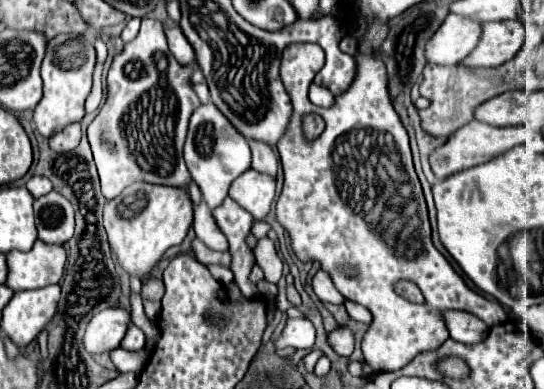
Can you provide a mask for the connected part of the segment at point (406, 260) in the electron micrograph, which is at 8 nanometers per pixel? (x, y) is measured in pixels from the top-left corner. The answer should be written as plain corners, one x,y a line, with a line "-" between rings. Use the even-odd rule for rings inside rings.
295,45
285,47
281,55
279,73
293,103
293,119
289,121
289,131
285,131
285,139
277,143
281,165
285,171
285,185
281,197
277,199
275,215
277,221
283,225
283,229
289,233
291,249
299,261
303,263
317,261
321,269
329,273
337,291
345,299
369,307
369,311
373,313
373,325
369,325
361,349
365,361
377,373
385,373
405,367
417,353
425,349
437,349
447,339
443,311
457,311
457,309
467,311
479,317
481,321
489,323
491,327
507,321
507,313
497,301
487,299
469,289
467,283
451,267
451,263
435,249
431,241
427,203
411,161
409,137
387,93
385,65
381,57
375,53
357,53
355,59
357,59
357,79
353,79
353,87
337,95
335,103
329,109
323,109
307,99
309,81
305,81
305,73
297,75
-
305,113
317,113
325,119
325,131
311,143
305,141
301,135
301,117
-
343,263
349,263
355,269
359,269
359,277
357,279
343,277
343,273
339,271
-
399,279
409,279
417,283
417,287
425,297
425,303
409,303
407,299
399,297
393,291
393,285

